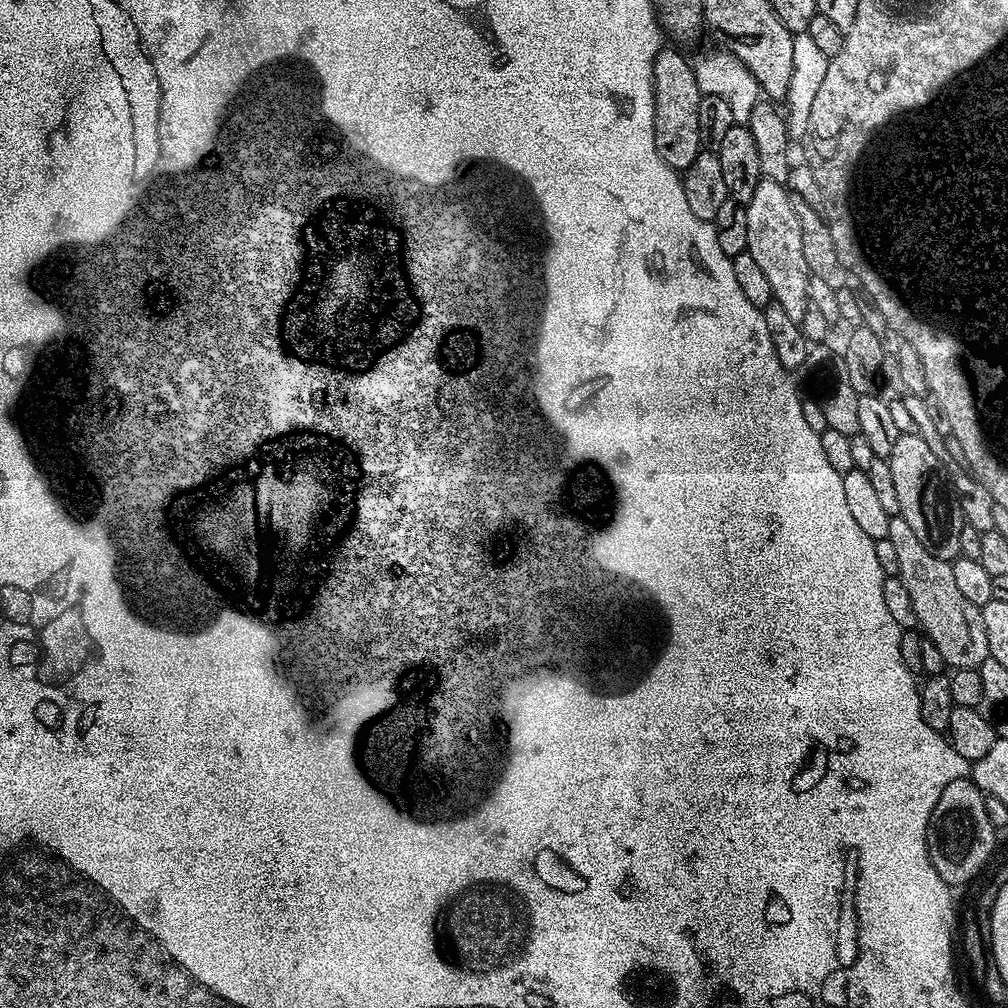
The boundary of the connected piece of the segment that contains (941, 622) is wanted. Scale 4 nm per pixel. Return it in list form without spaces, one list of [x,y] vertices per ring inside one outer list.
[[[898,514],[892,517],[888,539],[898,554],[899,578],[910,594],[916,623],[927,643],[936,647],[937,654],[949,664],[949,669],[979,668],[980,663],[989,659],[986,626],[980,613],[981,608],[974,606],[974,602],[969,602],[958,591],[951,563],[934,558],[934,554],[930,554],[930,550],[926,550],[926,546],[922,546],[921,540],[914,535],[906,518]]]

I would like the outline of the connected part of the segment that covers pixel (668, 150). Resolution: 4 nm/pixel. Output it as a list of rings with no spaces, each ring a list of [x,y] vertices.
[[[661,47],[654,58],[654,94],[656,95],[656,153],[664,163],[677,170],[691,166],[702,151],[699,132],[699,102],[702,97],[696,81],[697,69],[688,65],[680,52]]]

